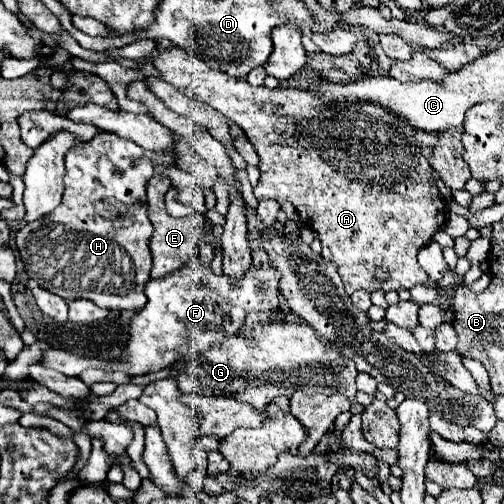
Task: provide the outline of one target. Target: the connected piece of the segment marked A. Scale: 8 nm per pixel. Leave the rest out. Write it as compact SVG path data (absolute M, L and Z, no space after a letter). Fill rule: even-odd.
M170 46L166 50L160 50L160 48L154 48L154 52L150 54L150 64L158 70L158 78L162 78L164 82L176 86L178 90L182 90L186 96L194 98L194 100L202 100L204 104L212 106L214 110L218 110L220 114L224 114L230 122L238 124L244 134L248 136L248 140L252 142L252 146L256 148L258 156L260 156L260 180L258 180L258 186L254 188L254 196L258 200L262 198L274 198L274 200L290 200L298 212L298 216L302 218L302 224L308 226L310 230L314 230L322 242L322 258L324 260L330 260L338 266L338 272L344 280L344 288L348 294L354 294L356 290L366 290L366 292L374 292L374 290L410 290L414 284L424 284L428 280L428 274L420 268L418 260L416 260L416 254L422 246L426 246L428 242L432 242L432 236L446 224L446 214L448 214L448 208L446 208L446 202L444 198L438 194L438 188L436 188L436 180L438 180L438 174L432 170L430 162L428 162L428 156L432 154L432 146L436 144L436 134L434 132L416 132L414 128L410 128L406 122L402 122L396 114L392 112L382 112L380 106L374 106L374 104L340 104L336 108L326 108L322 106L322 98L318 98L316 94L312 92L306 92L306 90L296 90L296 88L274 88L274 90L268 90L266 86L250 86L244 78L238 80L238 78L230 78L226 76L226 72L222 70L212 70L204 60L200 58L194 58L192 54L188 54L186 50L182 48L176 48L176 46ZM374 266L384 266L390 270L390 280L388 282L378 282L374 280Z

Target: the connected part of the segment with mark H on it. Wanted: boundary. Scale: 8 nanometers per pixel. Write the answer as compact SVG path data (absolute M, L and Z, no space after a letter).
M104 132L90 142L72 148L66 154L66 192L62 204L40 220L26 224L16 234L16 246L28 276L44 290L58 294L68 302L86 298L108 310L134 310L144 306L147 300L144 286L150 280L152 270L148 240L154 230L146 216L146 182L156 174L156 164L172 164L172 158L168 154L148 152L132 140Z

